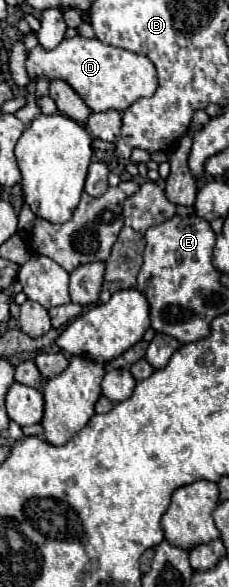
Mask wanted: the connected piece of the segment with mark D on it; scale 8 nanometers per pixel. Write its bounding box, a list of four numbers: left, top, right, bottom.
[26,37,158,111]

